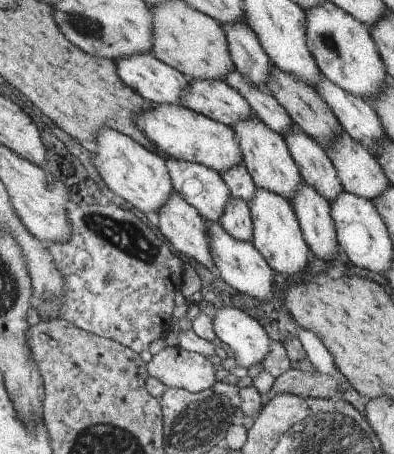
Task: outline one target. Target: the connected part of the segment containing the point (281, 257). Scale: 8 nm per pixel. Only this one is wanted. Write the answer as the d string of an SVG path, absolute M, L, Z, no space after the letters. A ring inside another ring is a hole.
M255 187L255 193L249 199L248 206L253 220L253 244L263 259L277 273L288 277L301 277L309 265L309 246L305 243L297 216L290 202L277 195L275 191L267 191L263 187Z

